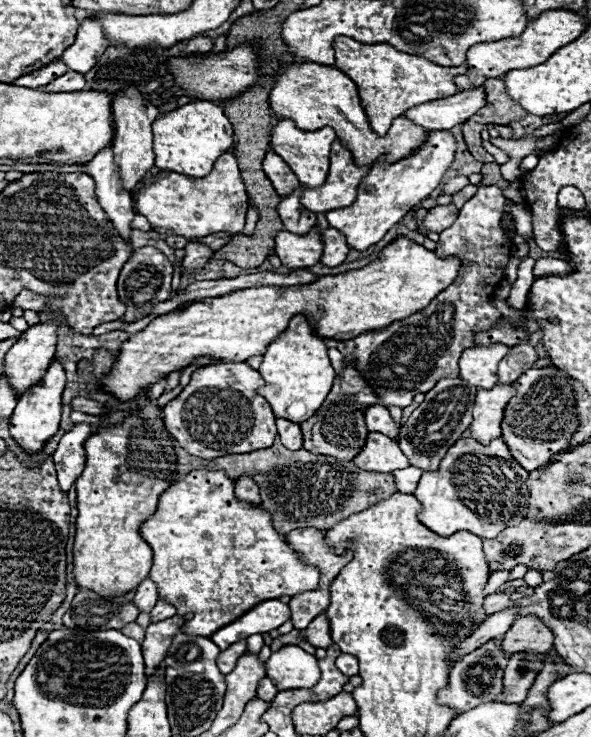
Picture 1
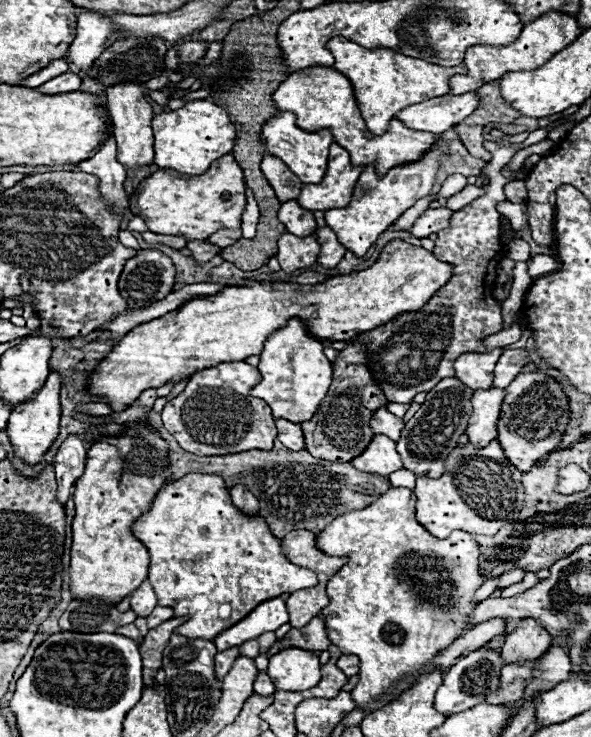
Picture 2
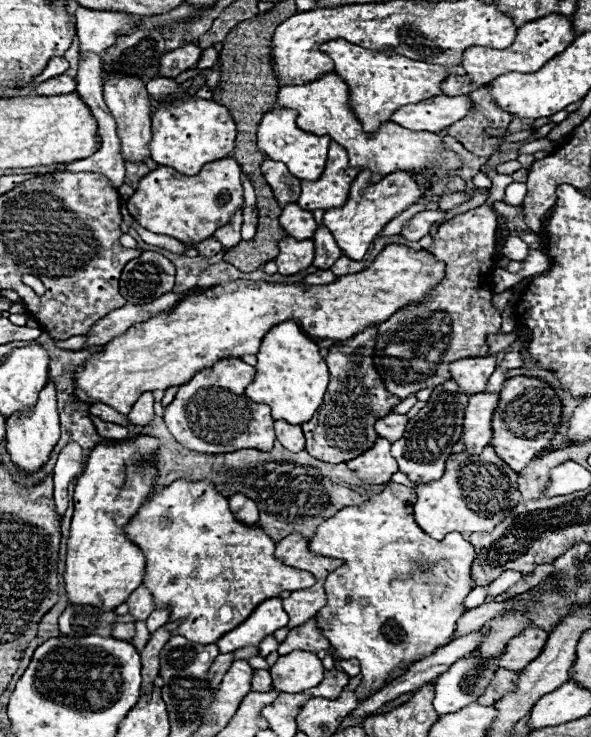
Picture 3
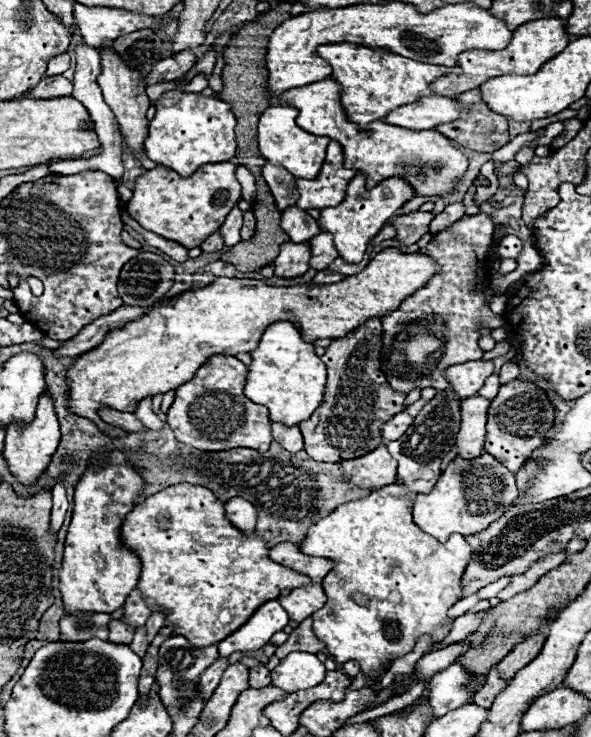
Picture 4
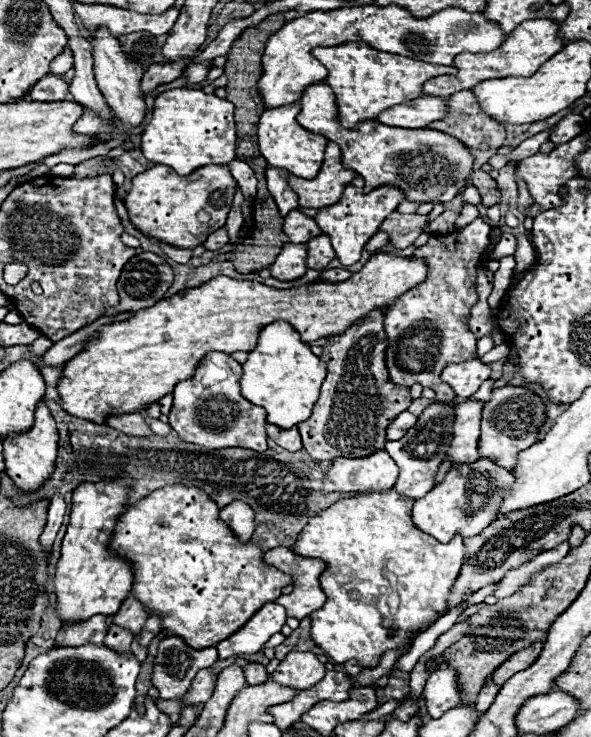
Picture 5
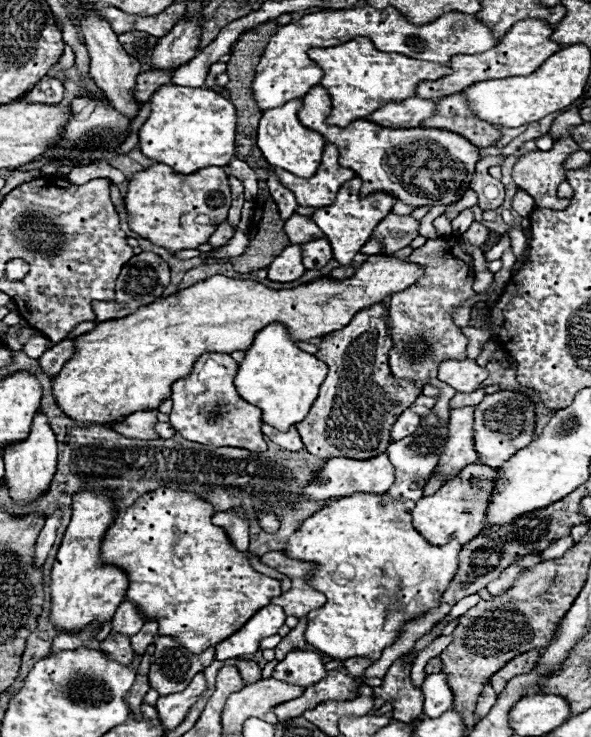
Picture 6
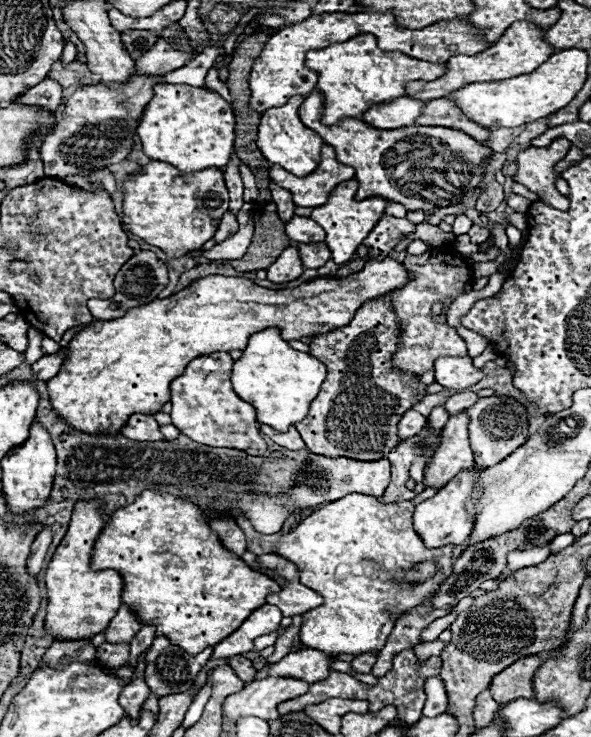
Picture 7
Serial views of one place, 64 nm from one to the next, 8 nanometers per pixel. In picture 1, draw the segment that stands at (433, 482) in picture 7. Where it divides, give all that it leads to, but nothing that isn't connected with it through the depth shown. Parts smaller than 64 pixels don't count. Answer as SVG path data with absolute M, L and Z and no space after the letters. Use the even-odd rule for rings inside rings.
M498 384L488 392L476 394L474 404L474 420L472 420L472 438L480 444L490 444L492 438L500 436L500 420L504 416L504 408L508 398L516 396L514 384Z

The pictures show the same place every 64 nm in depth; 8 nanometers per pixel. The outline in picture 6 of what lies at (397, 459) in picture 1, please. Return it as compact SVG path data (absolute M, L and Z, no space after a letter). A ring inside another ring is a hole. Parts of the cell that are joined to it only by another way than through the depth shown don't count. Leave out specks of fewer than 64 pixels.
M386 454L374 456L372 460L352 460L352 458L332 458L320 470L320 476L304 488L304 496L312 500L326 500L326 498L340 498L350 496L356 492L364 494L384 494L394 484L394 468Z

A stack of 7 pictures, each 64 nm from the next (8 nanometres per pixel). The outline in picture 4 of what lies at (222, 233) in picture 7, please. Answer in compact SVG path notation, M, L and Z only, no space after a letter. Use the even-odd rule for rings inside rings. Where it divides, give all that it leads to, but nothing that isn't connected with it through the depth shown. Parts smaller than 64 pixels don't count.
M216 232L216 234L212 234L212 236L208 236L202 244L200 244L200 250L202 252L220 252L224 248L224 240L222 240L222 236Z

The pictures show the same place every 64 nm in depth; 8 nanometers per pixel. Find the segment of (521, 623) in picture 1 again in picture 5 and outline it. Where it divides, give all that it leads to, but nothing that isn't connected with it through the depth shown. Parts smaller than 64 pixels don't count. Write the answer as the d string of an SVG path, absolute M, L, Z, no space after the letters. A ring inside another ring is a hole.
M536 642L536 644L530 644L528 648L522 648L522 652L512 654L512 656L510 656L500 668L496 668L496 672L492 674L492 676L494 676L494 682L496 682L498 686L502 686L510 676L514 676L516 672L528 668L528 666L540 656L542 644L544 644L544 642Z

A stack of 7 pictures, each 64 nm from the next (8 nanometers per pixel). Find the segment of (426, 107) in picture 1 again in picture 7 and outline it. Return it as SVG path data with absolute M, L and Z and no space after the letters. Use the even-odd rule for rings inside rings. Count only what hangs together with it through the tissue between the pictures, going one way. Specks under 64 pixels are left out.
M408 96L400 100L390 100L388 104L378 104L372 110L364 112L362 120L372 128L380 128L380 130L414 126L416 118L424 110L424 104L426 102L420 102L420 100L408 100Z

